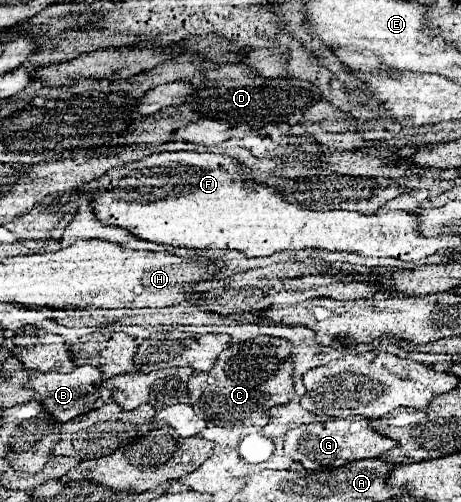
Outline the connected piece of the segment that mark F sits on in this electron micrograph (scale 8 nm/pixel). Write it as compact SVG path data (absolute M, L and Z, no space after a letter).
M160 152L150 158L122 164L110 174L80 186L80 194L88 192L92 212L98 222L106 226L120 226L136 238L160 242L170 246L194 250L238 250L246 258L270 256L282 250L328 250L328 252L356 252L360 256L392 256L400 260L420 260L442 252L442 246L422 246L422 236L416 232L416 214L384 210L376 214L356 214L344 210L310 212L296 204L288 204L276 192L256 182L240 180L240 166L226 154L198 154L198 152Z

